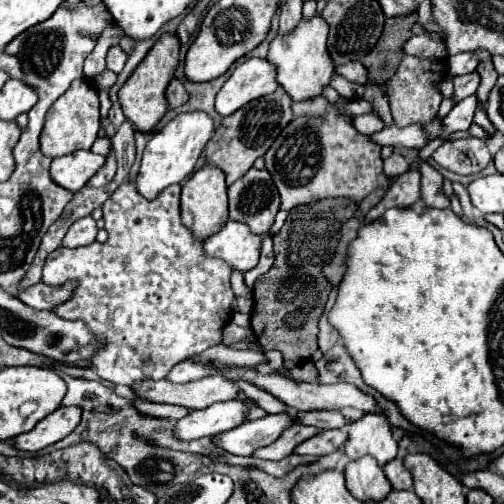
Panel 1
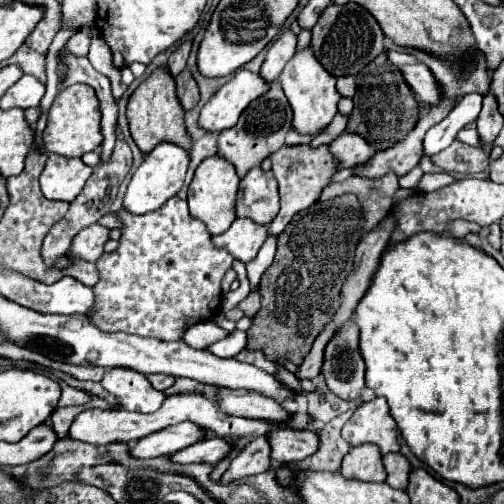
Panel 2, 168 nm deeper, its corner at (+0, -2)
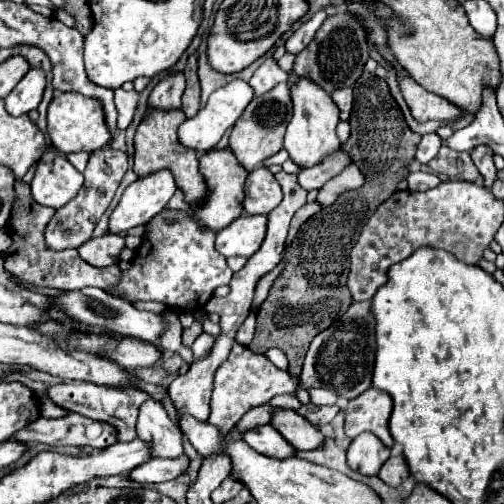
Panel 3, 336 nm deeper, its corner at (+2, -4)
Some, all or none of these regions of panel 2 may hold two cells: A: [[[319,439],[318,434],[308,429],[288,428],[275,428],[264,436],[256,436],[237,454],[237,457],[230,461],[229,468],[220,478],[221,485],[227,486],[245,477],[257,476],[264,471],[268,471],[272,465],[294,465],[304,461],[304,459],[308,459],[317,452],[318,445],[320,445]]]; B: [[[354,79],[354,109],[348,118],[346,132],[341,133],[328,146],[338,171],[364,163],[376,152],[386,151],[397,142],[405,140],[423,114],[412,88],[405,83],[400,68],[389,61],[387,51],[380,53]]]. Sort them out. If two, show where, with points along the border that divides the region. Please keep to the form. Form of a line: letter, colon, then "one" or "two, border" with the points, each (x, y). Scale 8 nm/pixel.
A: two, border (264, 435), (269, 450), (273, 464)
B: two, border (346, 132), (351, 131), (359, 134), (376, 151)

